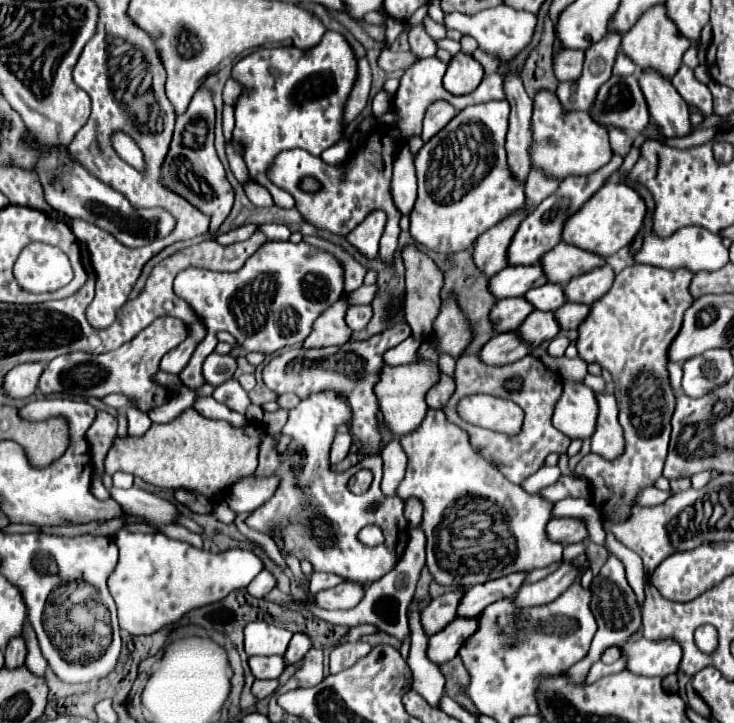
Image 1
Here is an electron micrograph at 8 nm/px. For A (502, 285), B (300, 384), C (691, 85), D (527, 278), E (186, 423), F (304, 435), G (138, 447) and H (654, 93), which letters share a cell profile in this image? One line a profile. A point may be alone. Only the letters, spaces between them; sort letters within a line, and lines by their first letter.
A D
B
C
E G
F
H

